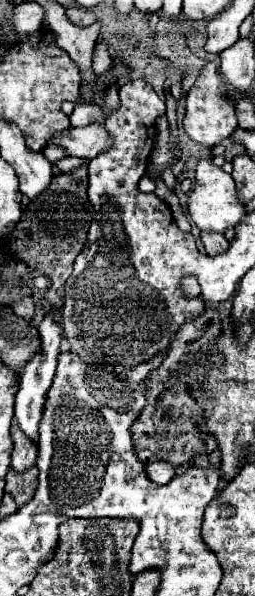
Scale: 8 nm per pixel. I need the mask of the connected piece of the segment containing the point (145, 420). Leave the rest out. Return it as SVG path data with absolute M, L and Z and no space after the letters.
M205 309L205 313L197 321L185 323L177 331L163 363L149 373L145 381L147 405L131 425L135 455L143 465L167 461L177 467L189 463L197 455L207 455L217 449L207 429L207 395L203 391L203 383L213 365L223 361L221 353L217 351L217 339L221 331L223 329L219 313L215 309Z

